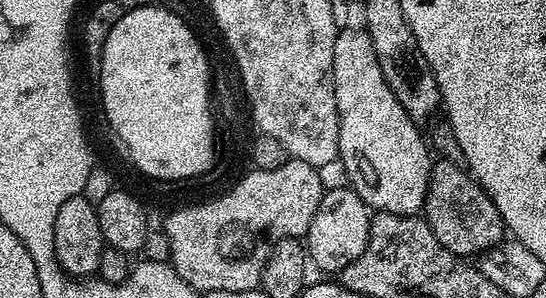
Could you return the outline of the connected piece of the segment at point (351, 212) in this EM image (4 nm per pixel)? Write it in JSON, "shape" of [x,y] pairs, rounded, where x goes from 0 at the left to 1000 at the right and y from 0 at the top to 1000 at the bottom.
{"shape":[[[645,631],[595,641],[560,785],[560,846],[570,886],[577,899],[581,889],[593,923],[621,919],[625,903],[648,883],[663,842],[670,842],[679,758],[674,685]]]}

